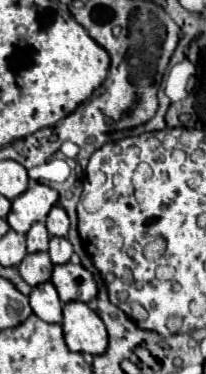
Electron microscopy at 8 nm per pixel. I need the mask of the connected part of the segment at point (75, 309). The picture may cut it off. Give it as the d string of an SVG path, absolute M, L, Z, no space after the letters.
M71 301L63 307L63 333L71 351L91 355L107 351L107 329L87 303Z

